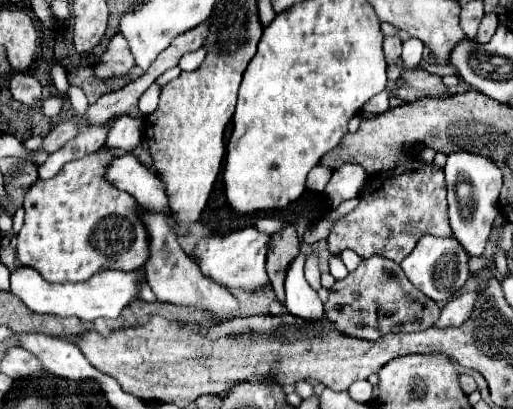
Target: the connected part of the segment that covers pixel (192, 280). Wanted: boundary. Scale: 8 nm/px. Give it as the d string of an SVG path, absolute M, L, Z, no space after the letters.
M151 211L143 213L143 221L145 221L145 225L149 229L149 237L151 237L151 255L143 267L145 267L147 283L153 289L153 293L157 295L157 299L161 303L171 303L171 305L179 305L179 307L203 309L203 311L211 313L213 321L219 321L219 317L231 317L233 309L239 309L239 301L225 287L215 285L213 281L203 277L203 273L199 271L195 261L181 251L171 225L163 217L159 217L157 213L151 213Z

